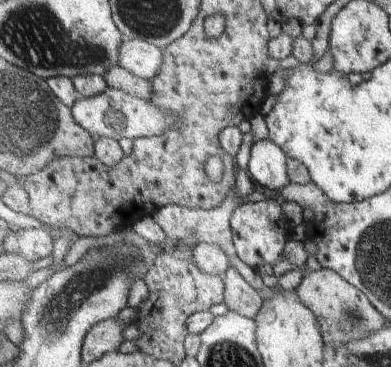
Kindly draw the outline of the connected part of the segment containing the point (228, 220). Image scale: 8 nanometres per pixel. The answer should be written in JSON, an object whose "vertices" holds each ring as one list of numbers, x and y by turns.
{"vertices":[[236,184,230,188,226,200,222,202,222,206,214,209,194,209,181,205,167,205,162,209,158,210,153,216,164,228,166,236,168,236,168,242,174,245,177,243,186,242,187,239,193,239,195,245,198,243,213,243,219,245,230,258,230,267,237,268,240,270,240,274,247,279,247,282,256,288,256,290,261,291,264,288,264,280,262,280,259,273,246,265,238,256,237,249,235,248,234,238,233,238,233,227,232,220,233,215,236,210,242,205,242,199,240,194,236,191]]}

